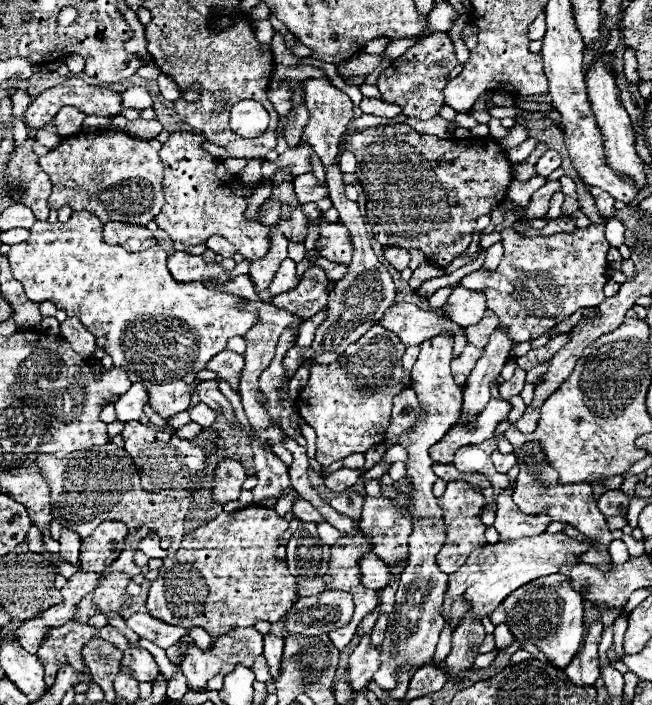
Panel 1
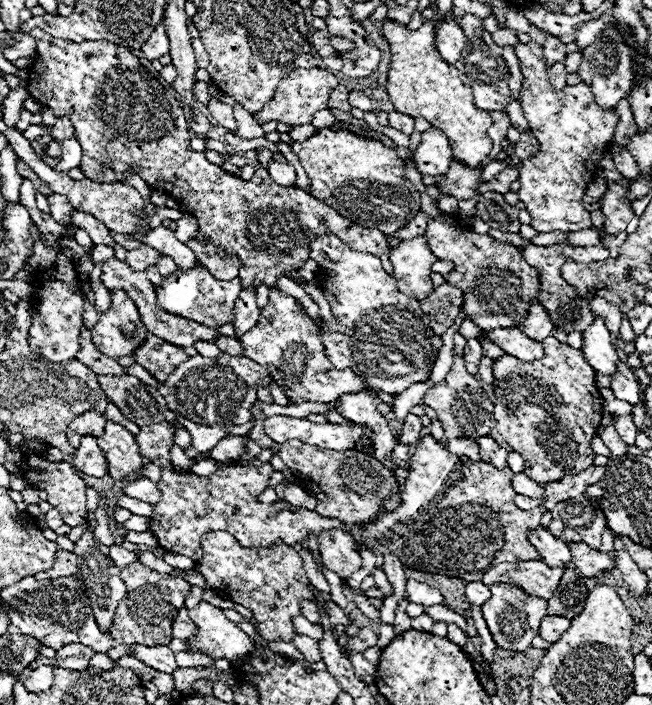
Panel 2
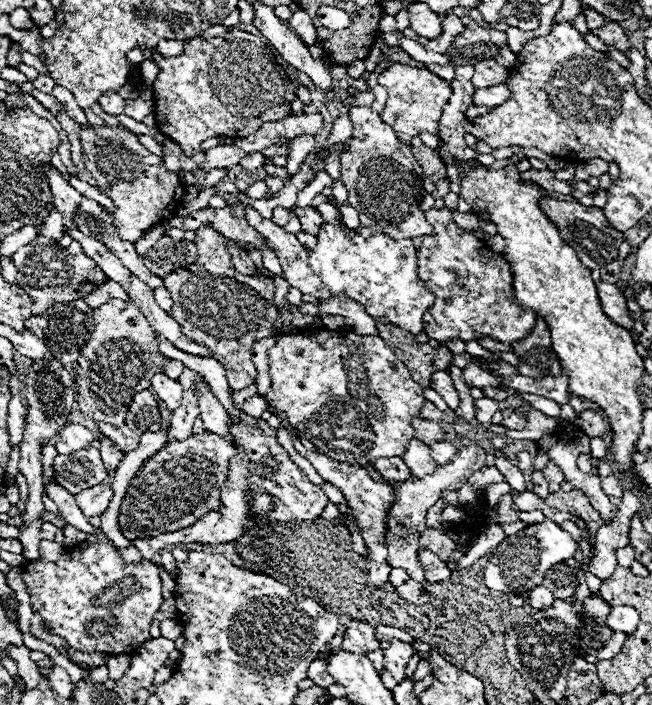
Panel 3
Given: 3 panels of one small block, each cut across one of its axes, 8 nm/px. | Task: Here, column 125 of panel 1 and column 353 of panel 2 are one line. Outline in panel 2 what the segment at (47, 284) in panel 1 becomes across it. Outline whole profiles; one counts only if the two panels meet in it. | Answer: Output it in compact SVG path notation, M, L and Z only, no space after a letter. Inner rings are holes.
M334 234L316 236L310 244L310 258L320 268L322 290L336 318L322 328L330 362L338 370L352 368L364 376L370 388L378 386L388 394L400 394L414 382L426 380L442 340L428 326L428 316L420 310L420 302L398 292L396 280L384 272L376 256L348 248Z

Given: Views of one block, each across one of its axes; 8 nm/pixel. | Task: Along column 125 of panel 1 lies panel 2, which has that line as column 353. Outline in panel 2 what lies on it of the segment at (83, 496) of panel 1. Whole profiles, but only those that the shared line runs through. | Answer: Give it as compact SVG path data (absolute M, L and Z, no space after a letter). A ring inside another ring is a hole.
M284 442L280 446L280 458L304 484L302 488L318 500L318 512L340 518L344 524L360 524L374 518L380 510L380 502L390 500L398 484L390 470L364 452L330 452L302 442Z

